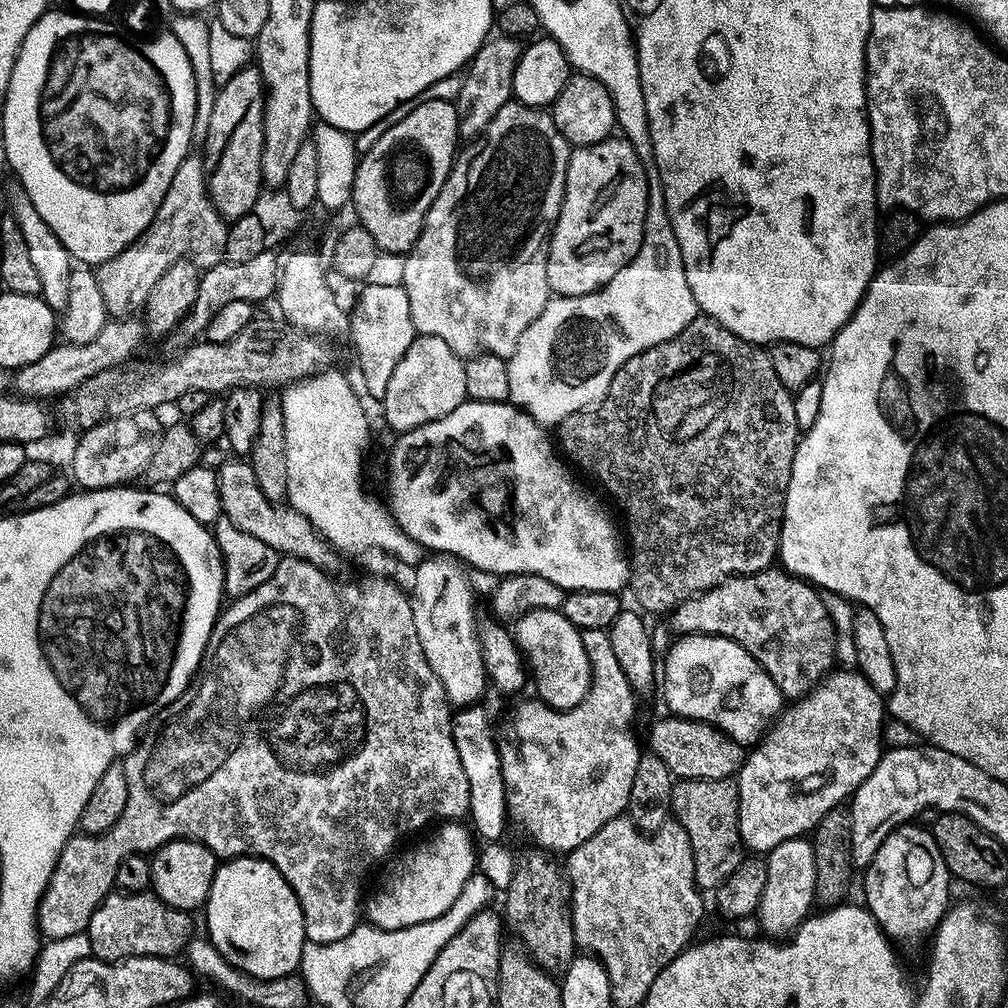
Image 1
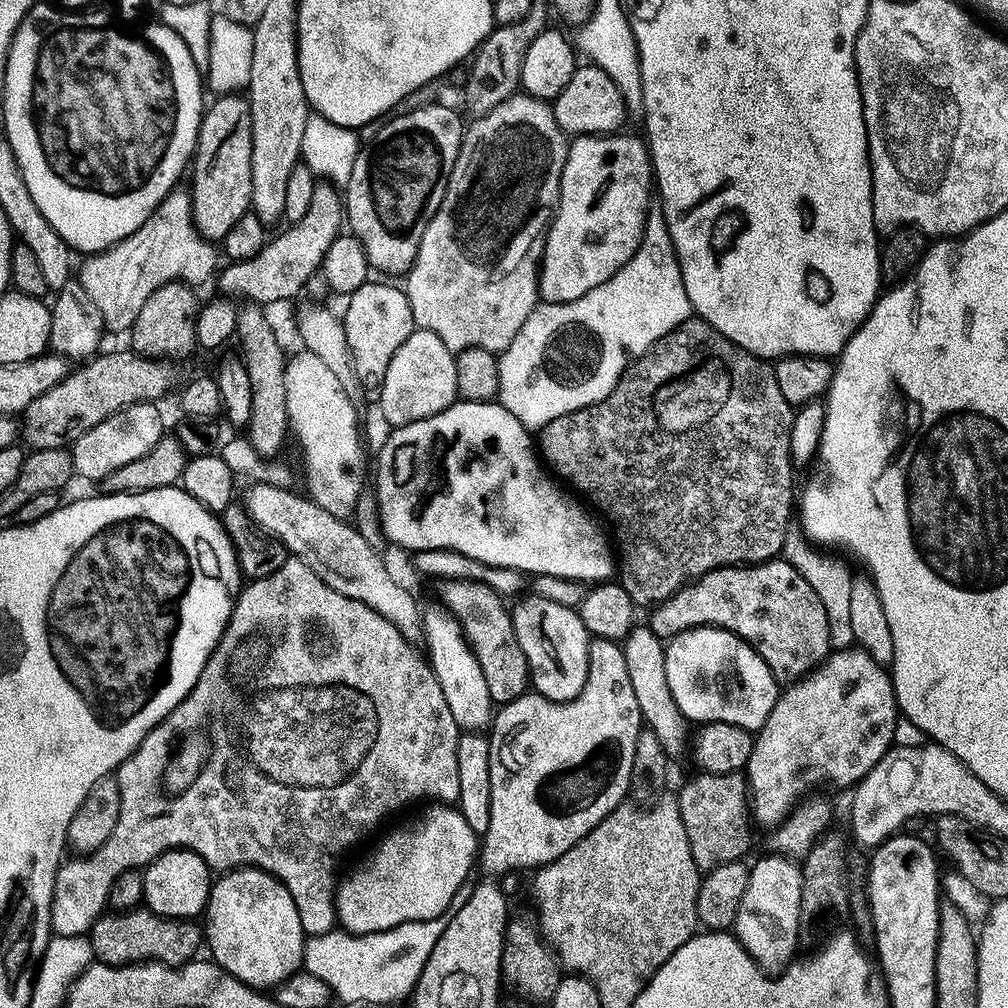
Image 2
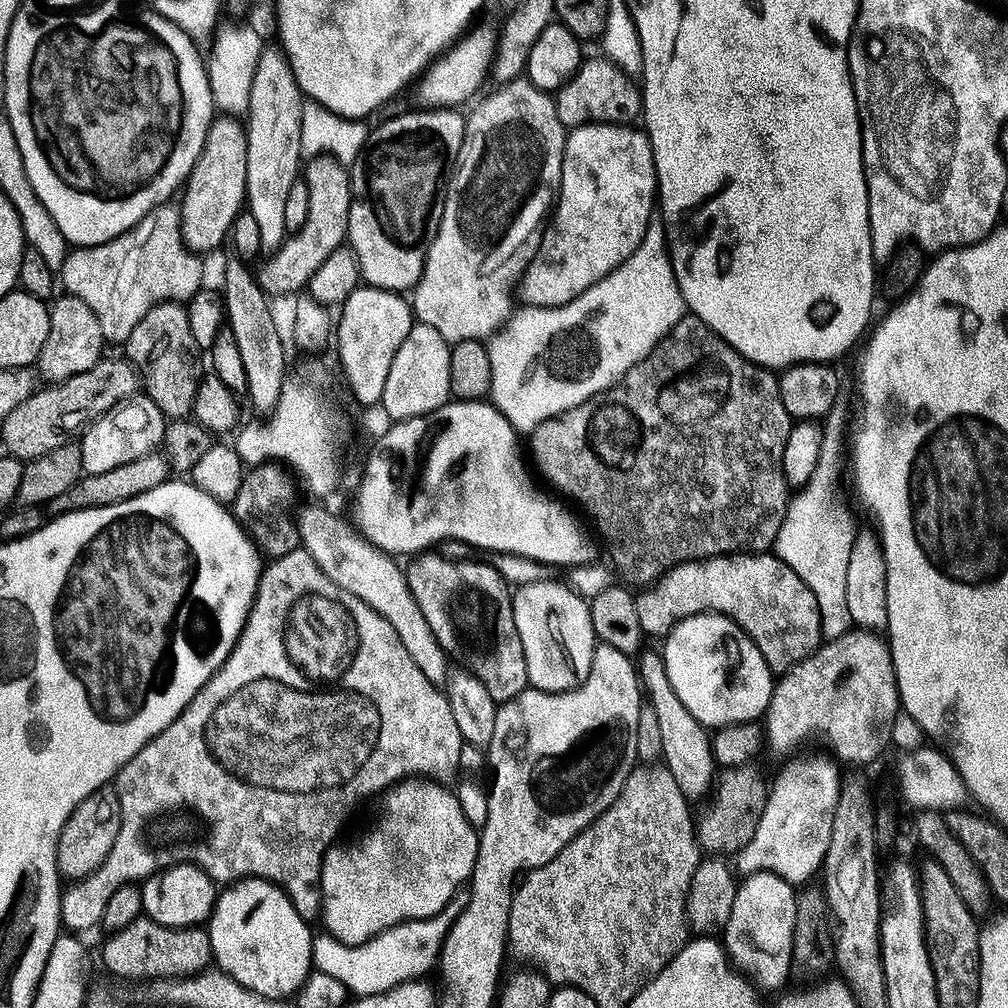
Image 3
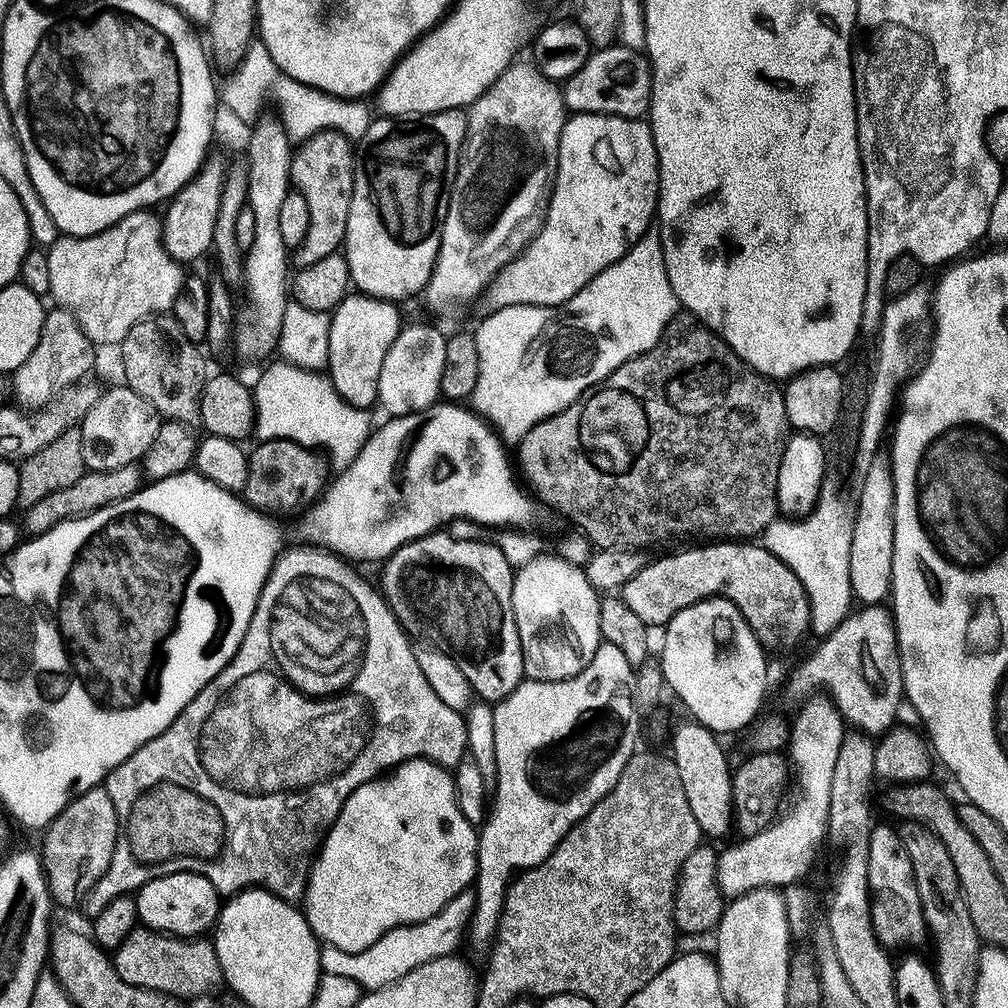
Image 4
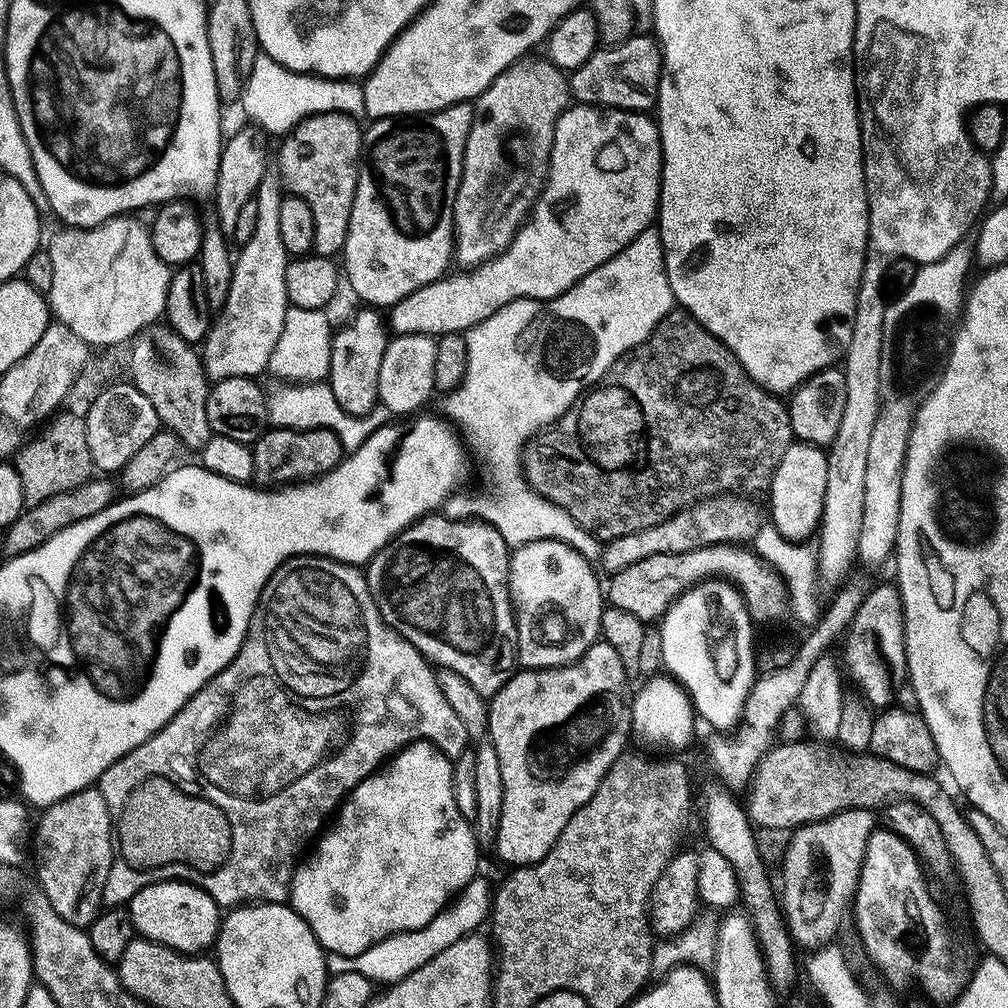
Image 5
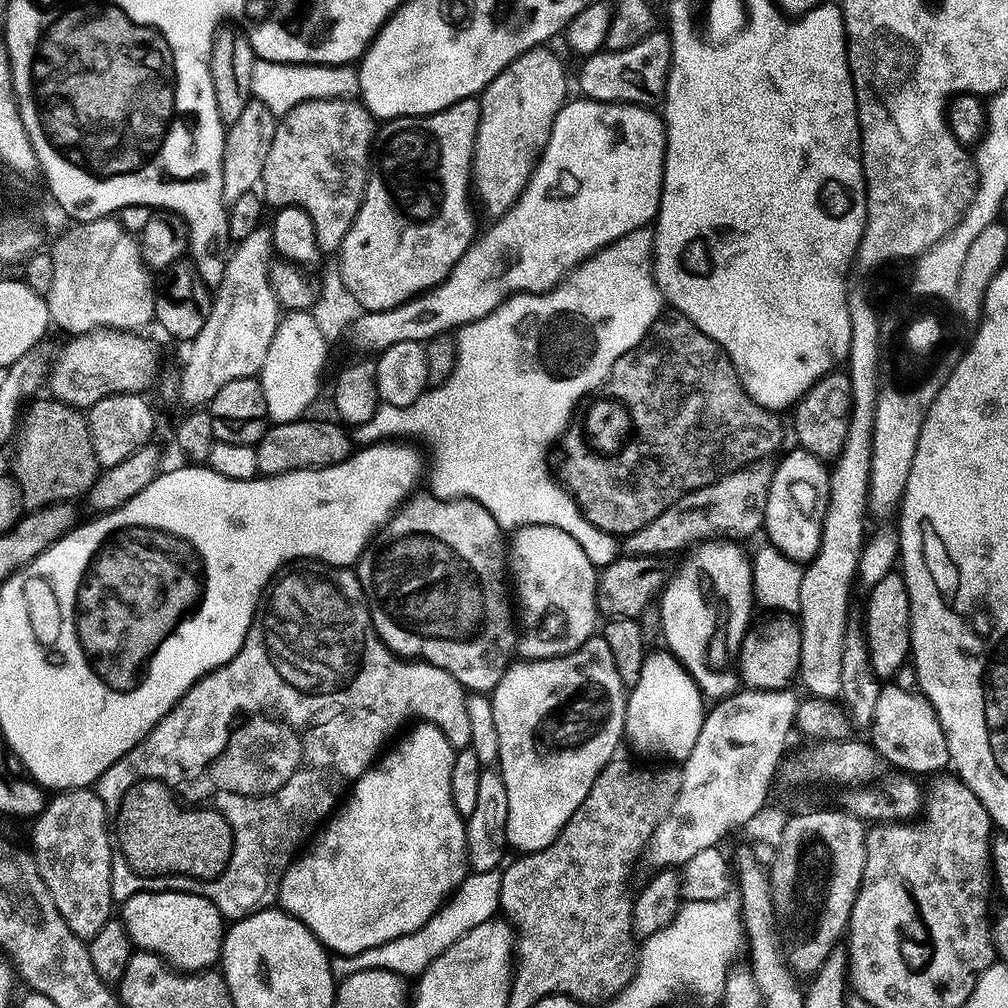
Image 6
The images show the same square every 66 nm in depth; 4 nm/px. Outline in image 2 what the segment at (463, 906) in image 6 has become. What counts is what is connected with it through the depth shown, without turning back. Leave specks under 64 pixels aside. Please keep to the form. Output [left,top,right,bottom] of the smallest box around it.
[303,916,448,1004]

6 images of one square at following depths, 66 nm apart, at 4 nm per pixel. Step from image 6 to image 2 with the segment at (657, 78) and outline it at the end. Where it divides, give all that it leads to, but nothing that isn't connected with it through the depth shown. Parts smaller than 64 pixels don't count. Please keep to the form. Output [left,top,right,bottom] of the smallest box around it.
[551,62,630,137]

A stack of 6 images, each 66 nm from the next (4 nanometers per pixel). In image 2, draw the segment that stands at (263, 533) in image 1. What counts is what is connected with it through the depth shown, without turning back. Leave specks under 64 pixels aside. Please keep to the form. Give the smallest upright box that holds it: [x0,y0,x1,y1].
[242,483,423,644]

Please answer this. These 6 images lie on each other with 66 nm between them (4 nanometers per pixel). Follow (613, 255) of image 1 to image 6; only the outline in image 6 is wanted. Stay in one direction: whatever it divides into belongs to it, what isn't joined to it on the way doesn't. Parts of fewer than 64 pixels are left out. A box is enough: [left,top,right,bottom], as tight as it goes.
[350,98,666,354]

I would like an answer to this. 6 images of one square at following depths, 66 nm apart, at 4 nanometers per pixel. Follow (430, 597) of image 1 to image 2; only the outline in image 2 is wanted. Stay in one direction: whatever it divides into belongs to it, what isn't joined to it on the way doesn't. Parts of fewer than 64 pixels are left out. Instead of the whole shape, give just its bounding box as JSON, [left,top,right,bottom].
[422,606,494,730]

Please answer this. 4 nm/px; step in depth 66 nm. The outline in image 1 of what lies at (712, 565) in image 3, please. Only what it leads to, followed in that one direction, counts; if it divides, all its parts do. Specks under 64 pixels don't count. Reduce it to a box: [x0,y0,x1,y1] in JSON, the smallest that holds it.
[670,567,836,702]

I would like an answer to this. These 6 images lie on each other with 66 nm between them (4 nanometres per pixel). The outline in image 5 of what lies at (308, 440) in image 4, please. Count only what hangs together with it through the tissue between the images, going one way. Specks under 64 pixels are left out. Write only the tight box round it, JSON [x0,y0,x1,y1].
[267,382,390,450]

